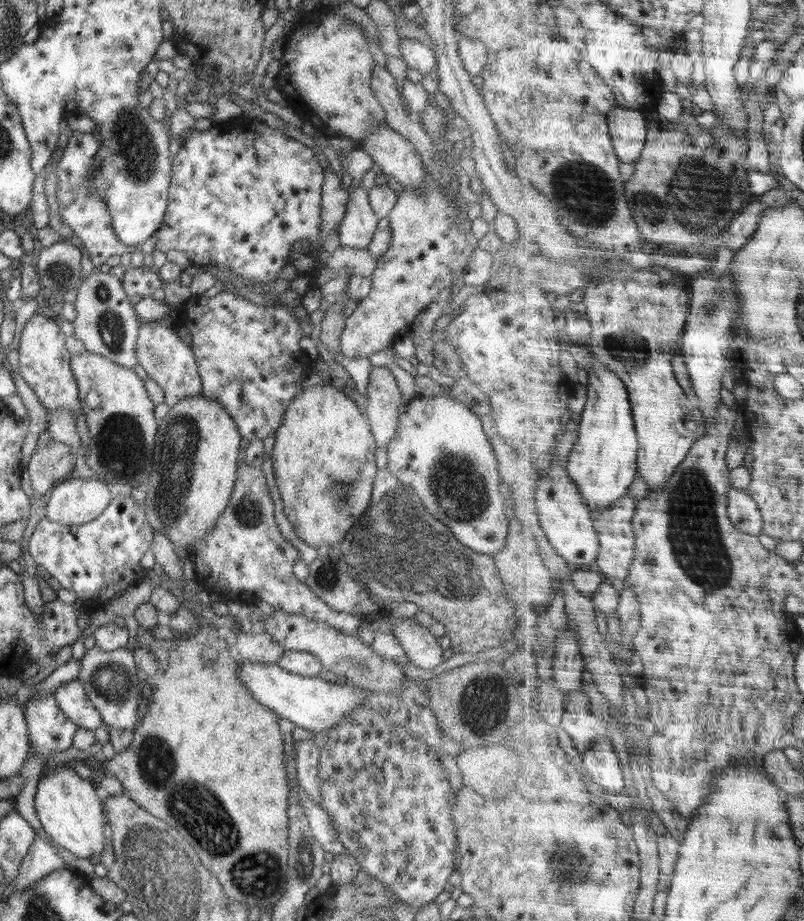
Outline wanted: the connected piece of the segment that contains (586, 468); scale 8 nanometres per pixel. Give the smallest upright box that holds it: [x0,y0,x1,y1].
[566,355,639,510]

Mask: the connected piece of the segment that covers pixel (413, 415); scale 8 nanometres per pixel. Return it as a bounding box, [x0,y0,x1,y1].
[387,396,510,556]

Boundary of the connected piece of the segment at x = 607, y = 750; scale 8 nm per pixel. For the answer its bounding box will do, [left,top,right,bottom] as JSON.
[582,736,626,794]

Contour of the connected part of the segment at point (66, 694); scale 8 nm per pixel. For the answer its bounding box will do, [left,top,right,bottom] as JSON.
[53,678,104,730]

